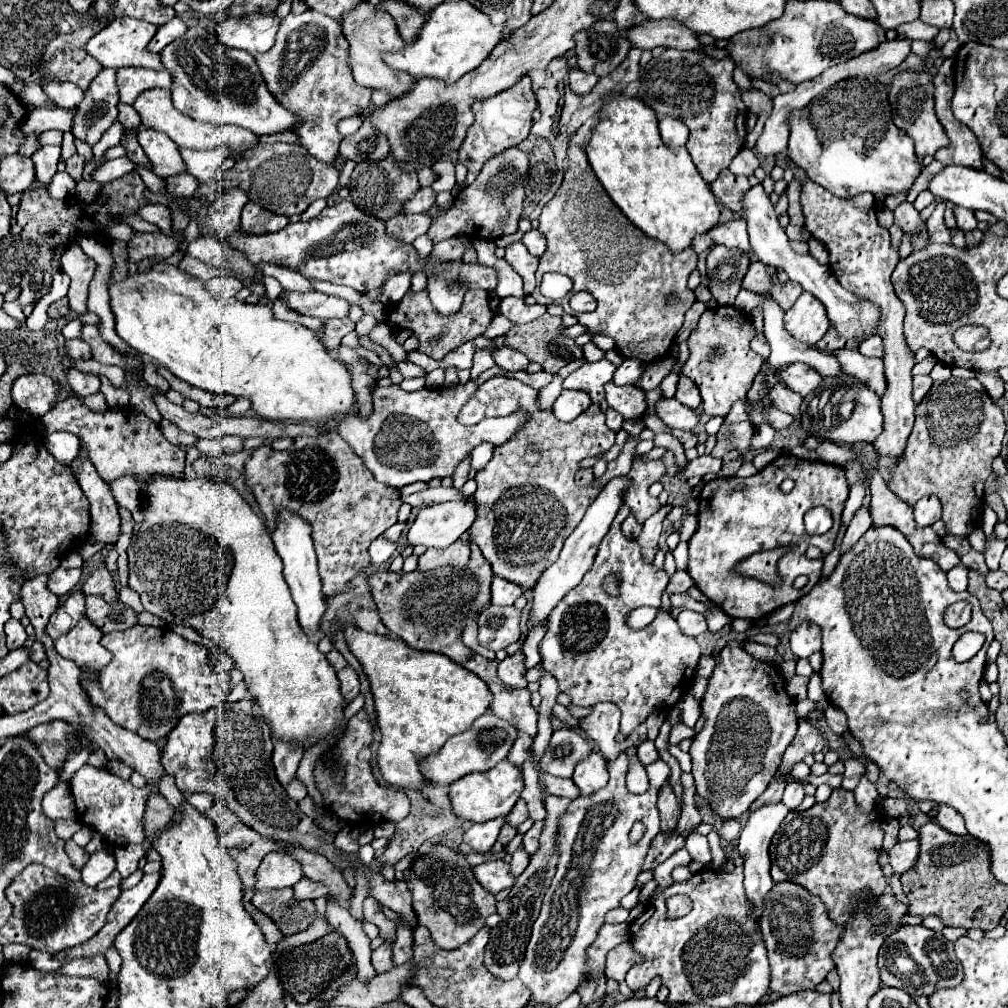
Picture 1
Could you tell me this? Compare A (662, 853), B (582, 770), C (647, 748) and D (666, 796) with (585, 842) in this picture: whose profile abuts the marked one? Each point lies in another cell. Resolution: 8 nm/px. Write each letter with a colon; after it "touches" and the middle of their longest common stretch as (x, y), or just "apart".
A: touches (648, 850)
B: touches (601, 788)
C: touches (652, 762)
D: touches (658, 807)

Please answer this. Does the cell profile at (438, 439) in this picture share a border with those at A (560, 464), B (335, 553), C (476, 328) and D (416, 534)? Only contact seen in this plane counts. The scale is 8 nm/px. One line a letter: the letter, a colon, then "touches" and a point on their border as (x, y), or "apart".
A: touches (492, 417)
B: touches (363, 462)
C: apart
D: apart

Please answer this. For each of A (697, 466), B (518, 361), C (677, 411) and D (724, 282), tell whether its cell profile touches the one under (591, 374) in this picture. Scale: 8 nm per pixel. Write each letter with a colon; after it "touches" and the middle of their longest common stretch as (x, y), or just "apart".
A: apart
B: apart
C: apart
D: apart

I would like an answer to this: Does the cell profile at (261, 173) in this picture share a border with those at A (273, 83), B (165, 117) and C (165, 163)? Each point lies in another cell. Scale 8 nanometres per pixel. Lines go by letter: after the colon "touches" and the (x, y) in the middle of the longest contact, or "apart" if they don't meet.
A: touches (314, 156)
B: touches (247, 152)
C: apart

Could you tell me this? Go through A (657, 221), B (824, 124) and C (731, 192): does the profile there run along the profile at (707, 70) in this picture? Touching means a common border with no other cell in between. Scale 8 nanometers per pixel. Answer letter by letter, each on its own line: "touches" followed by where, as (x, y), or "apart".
A: touches (695, 166)
B: apart
C: touches (718, 174)

